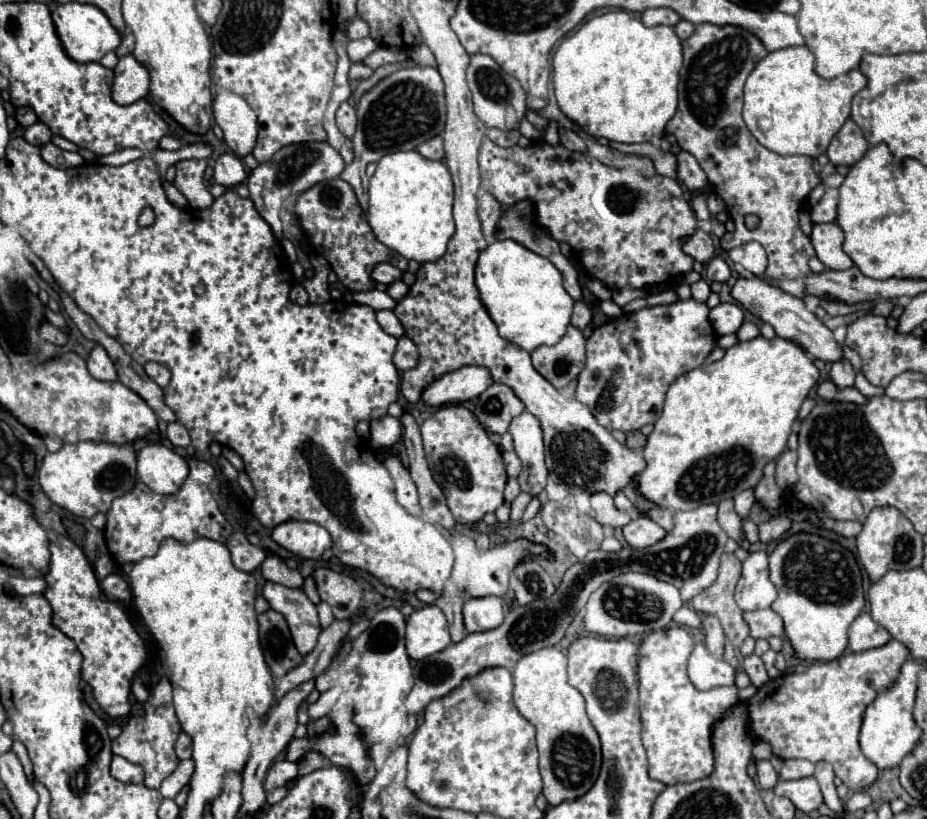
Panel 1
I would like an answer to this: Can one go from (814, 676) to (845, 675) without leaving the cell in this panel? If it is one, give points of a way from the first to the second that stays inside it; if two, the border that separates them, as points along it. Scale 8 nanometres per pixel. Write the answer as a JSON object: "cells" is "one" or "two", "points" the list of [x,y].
{"cells":"one","points":[[828,668]]}

